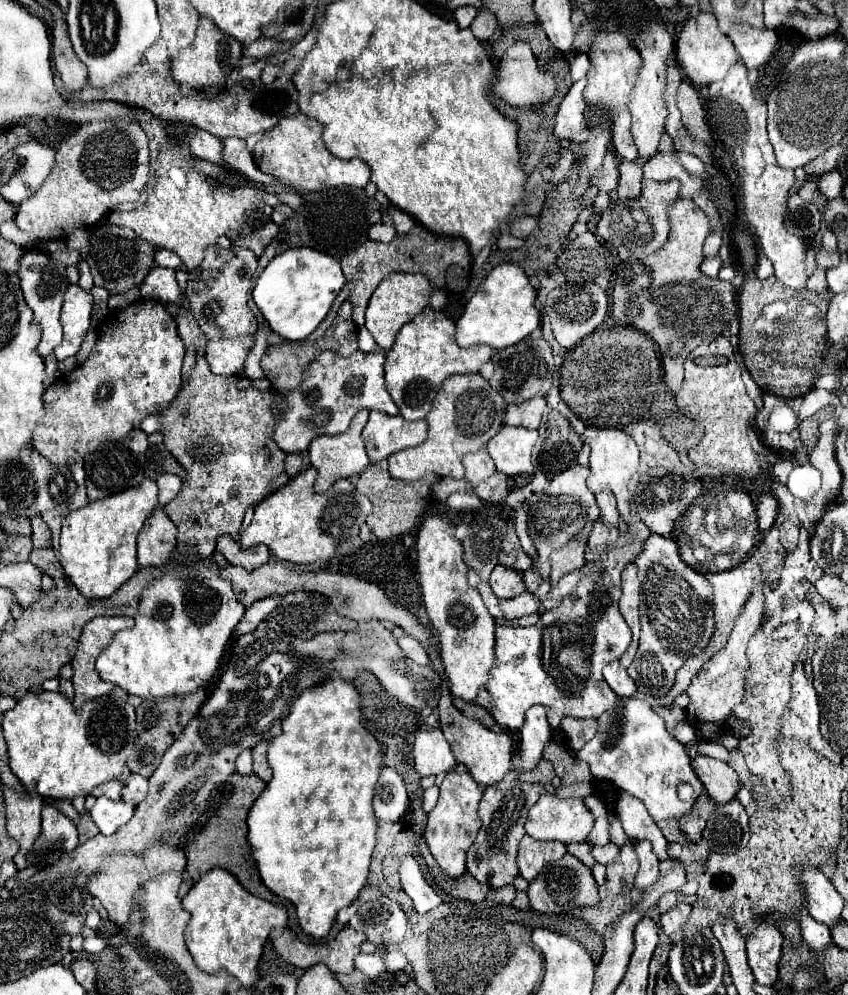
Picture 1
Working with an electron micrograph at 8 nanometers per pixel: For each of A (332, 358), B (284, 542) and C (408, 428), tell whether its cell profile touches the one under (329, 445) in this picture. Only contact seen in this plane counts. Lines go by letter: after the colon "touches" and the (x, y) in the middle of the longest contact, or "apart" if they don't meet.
A: touches (336, 433)
B: touches (316, 478)
C: touches (363, 440)

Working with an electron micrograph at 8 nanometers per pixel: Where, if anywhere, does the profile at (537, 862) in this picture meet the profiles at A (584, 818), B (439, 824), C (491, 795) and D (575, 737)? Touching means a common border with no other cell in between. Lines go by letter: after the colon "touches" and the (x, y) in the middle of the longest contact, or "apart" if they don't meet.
A: touches (546, 840)
B: apart
C: touches (516, 854)
D: apart

